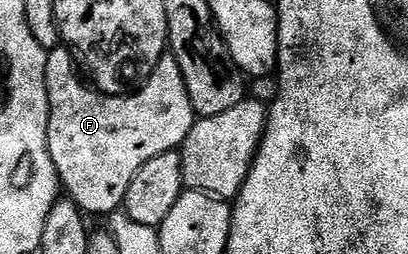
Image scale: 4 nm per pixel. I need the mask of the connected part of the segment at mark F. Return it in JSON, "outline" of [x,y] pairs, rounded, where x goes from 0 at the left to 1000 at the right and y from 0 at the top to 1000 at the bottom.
{"outline":[[[169,193],[125,197],[113,217],[113,358],[123,413],[118,598],[150,744],[172,760],[164,764],[169,791],[213,846],[270,850],[301,823],[324,693],[373,614],[444,579],[461,520],[471,520],[480,453],[471,394],[461,394],[441,252],[431,252],[414,205],[400,213],[346,354],[326,370],[282,378],[211,343],[191,311],[189,272],[184,217]]]}

